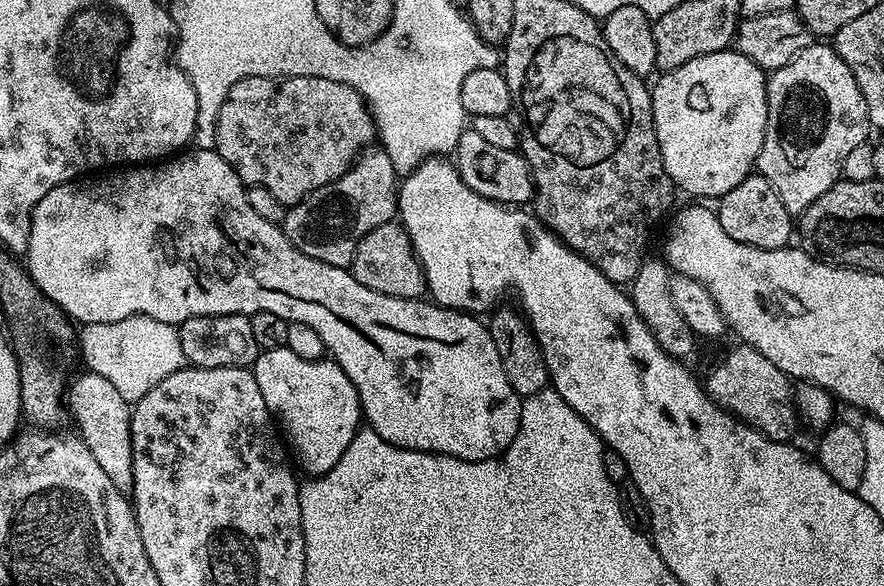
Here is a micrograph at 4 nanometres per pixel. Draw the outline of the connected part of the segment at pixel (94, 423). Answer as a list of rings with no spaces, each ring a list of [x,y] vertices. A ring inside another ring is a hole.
[[[81,371],[81,376],[76,381],[69,383],[66,388],[66,412],[76,423],[75,431],[78,433],[84,445],[94,454],[98,466],[118,486],[118,490],[128,494],[132,490],[134,478],[134,454],[132,453],[132,439],[130,438],[130,422],[132,421],[132,404],[122,394],[118,394],[117,388],[102,374]]]

